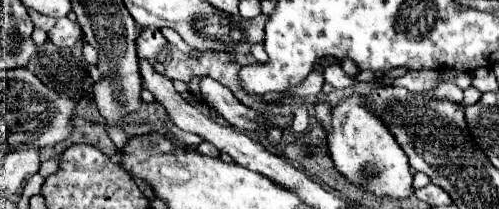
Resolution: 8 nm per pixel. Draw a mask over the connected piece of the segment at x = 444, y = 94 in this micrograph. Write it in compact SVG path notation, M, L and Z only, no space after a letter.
M440 83L438 87L424 91L424 95L430 95L434 99L448 99L448 101L454 101L454 103L462 103L462 89L458 89L452 83Z

